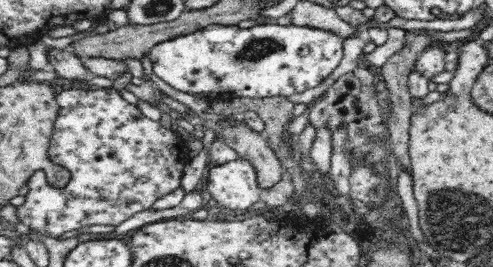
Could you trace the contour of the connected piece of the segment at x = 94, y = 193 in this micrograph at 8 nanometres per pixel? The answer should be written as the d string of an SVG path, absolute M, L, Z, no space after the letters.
M73 86L70 90L64 90L55 96L59 106L59 113L56 117L53 126L53 135L50 139L50 146L48 147L48 158L54 163L63 166L69 170L71 174L70 180L66 186L53 186L48 180L43 170L36 170L30 175L27 180L28 192L25 195L24 203L17 206L17 215L19 222L28 226L33 231L39 232L52 238L58 238L64 232L72 232L72 230L80 230L84 226L92 226L92 224L100 224L100 226L118 226L121 222L128 220L130 216L134 216L137 212L149 209L158 198L174 192L176 188L180 187L180 179L184 174L184 166L190 162L189 151L186 148L185 141L171 129L162 126L160 121L154 121L147 116L144 116L137 105L130 104L123 100L118 90L116 89L102 89L102 88L82 88L80 86Z

